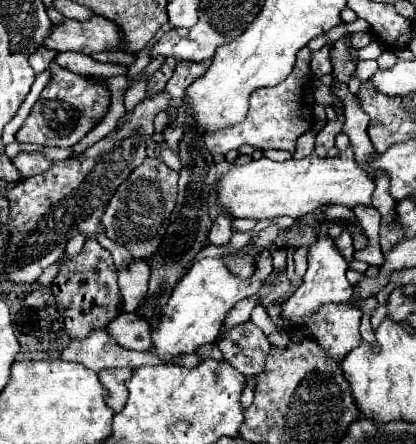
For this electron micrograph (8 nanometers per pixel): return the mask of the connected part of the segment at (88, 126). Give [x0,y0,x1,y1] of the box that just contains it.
[16,62,110,148]

